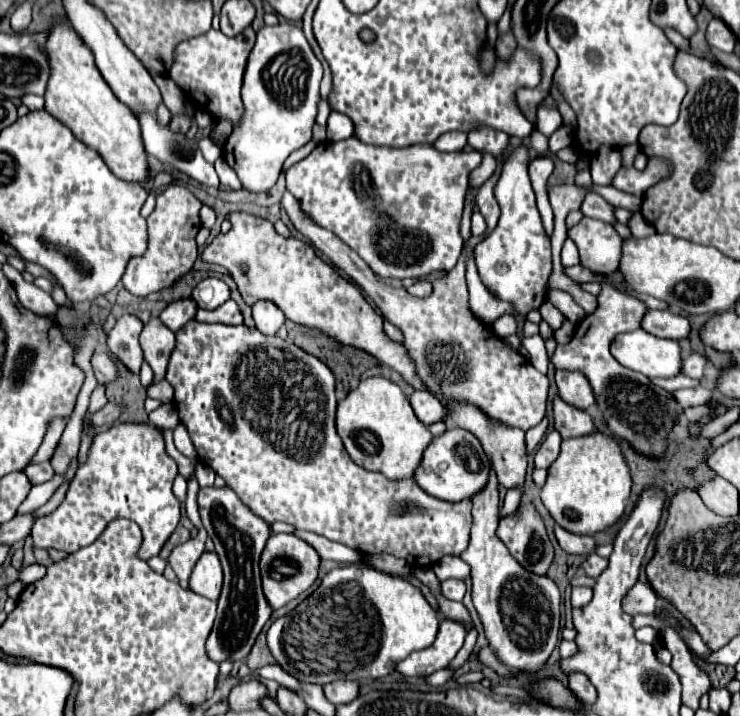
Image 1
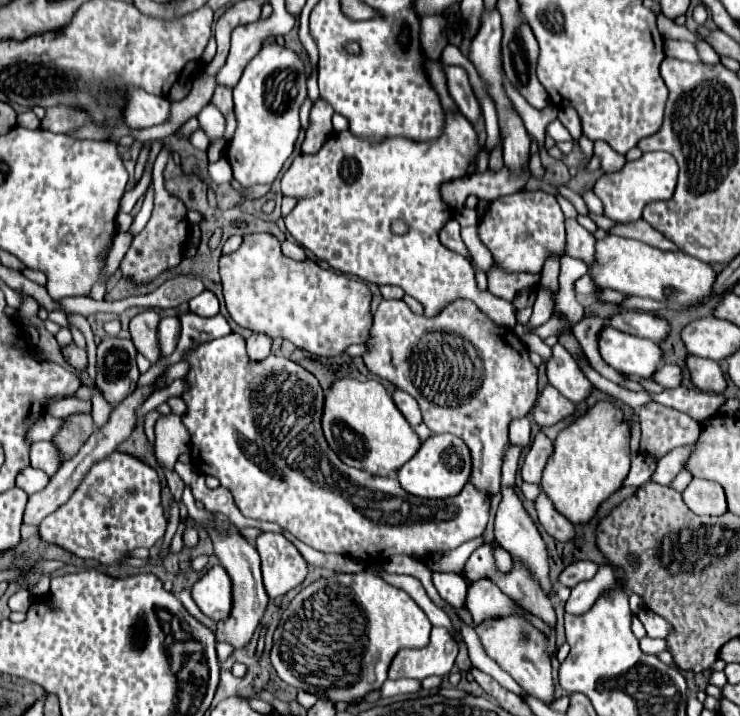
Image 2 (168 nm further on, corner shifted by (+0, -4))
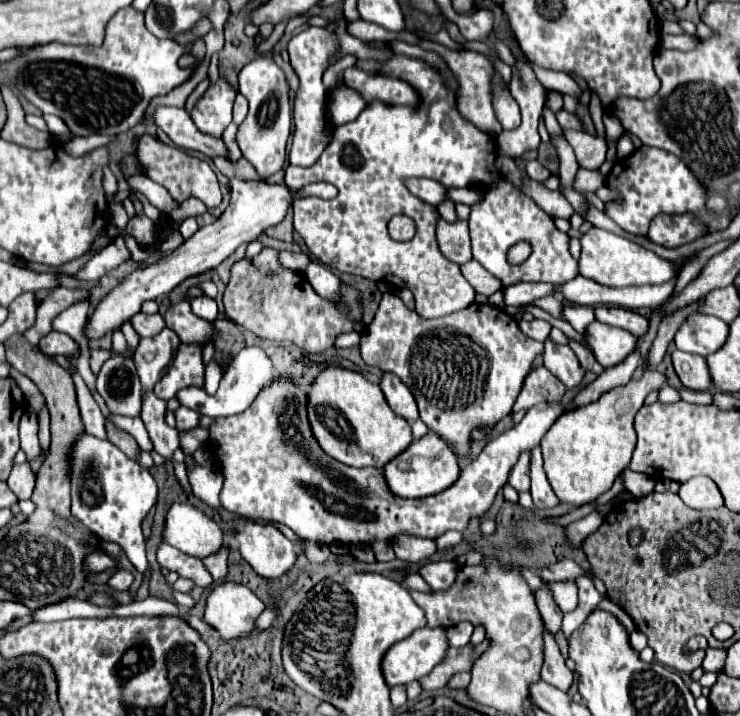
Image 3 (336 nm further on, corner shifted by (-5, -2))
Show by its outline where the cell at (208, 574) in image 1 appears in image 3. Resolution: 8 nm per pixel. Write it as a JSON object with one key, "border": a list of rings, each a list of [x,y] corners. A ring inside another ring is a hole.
{"border":[[[225,581],[209,593],[205,621],[219,631],[225,641],[235,641],[255,631],[255,621],[263,609],[263,601],[249,587]]]}

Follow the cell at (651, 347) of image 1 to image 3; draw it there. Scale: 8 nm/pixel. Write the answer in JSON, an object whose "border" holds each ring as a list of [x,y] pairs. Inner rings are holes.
{"border":[[[593,321],[585,331],[585,341],[597,359],[599,365],[617,365],[635,349],[637,337],[627,333],[625,329],[615,329],[611,325],[603,325],[599,321]]]}

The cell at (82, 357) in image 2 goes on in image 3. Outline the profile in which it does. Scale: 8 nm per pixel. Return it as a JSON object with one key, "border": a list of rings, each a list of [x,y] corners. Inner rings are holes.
{"border":[[[51,331],[47,333],[39,345],[37,345],[45,355],[69,355],[69,353],[75,353],[77,349],[77,343],[75,339],[71,339],[69,335],[65,333],[59,333],[59,331]]]}

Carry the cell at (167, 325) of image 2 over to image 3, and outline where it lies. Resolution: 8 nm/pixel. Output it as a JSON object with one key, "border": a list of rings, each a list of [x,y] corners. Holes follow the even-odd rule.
{"border":[[[167,327],[155,337],[147,337],[139,341],[133,361],[141,377],[143,389],[153,389],[155,383],[163,377],[163,373],[169,369],[173,361],[179,343],[181,343],[179,337],[175,337],[175,333],[171,333]]]}

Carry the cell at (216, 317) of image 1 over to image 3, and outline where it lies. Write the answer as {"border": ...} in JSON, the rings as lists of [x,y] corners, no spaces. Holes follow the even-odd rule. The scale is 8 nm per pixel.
{"border":[[[179,301],[165,311],[165,325],[179,335],[183,343],[213,341],[213,323],[203,321],[191,313],[187,301]]]}

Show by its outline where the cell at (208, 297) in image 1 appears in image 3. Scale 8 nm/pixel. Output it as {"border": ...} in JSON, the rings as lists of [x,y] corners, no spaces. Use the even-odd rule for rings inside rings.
{"border":[[[207,295],[195,297],[191,301],[191,309],[197,317],[201,317],[205,321],[215,321],[217,319],[217,303],[215,303],[215,299],[211,299]]]}

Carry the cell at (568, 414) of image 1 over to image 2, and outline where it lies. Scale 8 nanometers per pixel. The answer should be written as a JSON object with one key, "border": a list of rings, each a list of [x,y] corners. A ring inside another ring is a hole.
{"border":[[[548,385],[534,405],[534,421],[542,427],[552,427],[564,419],[570,419],[576,415],[576,405],[568,401],[564,395],[560,395],[552,385]]]}

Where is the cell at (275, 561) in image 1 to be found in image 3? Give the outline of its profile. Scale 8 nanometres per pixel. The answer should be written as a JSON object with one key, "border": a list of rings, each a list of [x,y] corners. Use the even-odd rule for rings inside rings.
{"border":[[[245,523],[237,527],[235,539],[241,557],[265,579],[281,577],[297,559],[293,541],[275,527]]]}

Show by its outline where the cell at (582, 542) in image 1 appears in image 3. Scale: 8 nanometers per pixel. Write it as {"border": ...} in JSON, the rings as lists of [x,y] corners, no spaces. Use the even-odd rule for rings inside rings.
{"border":[[[533,447],[531,449],[531,497],[537,507],[555,507],[559,499],[555,497],[545,471],[543,471],[543,457],[541,449]]]}

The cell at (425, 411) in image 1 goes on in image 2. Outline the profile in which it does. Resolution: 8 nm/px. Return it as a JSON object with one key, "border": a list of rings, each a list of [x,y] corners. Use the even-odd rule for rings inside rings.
{"border":[[[398,389],[398,391],[392,395],[392,399],[394,399],[394,403],[400,407],[402,415],[408,419],[408,423],[410,423],[412,427],[416,427],[416,425],[422,423],[420,405],[418,405],[418,401],[416,401],[414,397],[410,397],[408,393],[404,393],[404,391]]]}

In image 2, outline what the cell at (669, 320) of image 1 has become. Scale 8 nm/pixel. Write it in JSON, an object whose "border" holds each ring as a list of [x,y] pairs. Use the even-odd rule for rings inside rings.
{"border":[[[620,311],[614,317],[610,317],[610,325],[618,331],[652,339],[658,343],[670,335],[670,323],[646,311]]]}

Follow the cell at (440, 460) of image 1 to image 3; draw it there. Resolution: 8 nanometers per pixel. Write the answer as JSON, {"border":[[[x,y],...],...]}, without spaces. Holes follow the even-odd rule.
{"border":[[[427,433],[425,437],[413,441],[407,451],[399,453],[391,463],[383,467],[383,477],[387,481],[387,487],[391,493],[403,499],[419,499],[419,497],[429,497],[435,495],[449,485],[453,485],[459,479],[459,465],[455,453],[447,447],[447,443],[435,435]]]}

